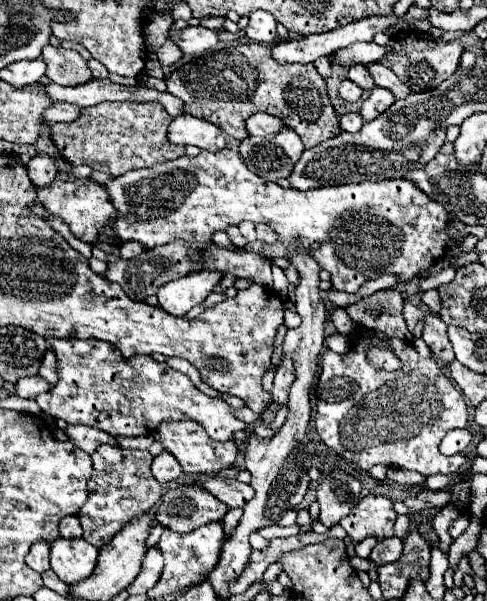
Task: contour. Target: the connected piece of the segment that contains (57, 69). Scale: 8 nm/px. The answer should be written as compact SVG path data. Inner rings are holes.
M47 45L43 49L41 57L47 63L45 75L59 85L75 87L75 85L83 85L91 79L87 61L83 61L83 57L77 51Z

